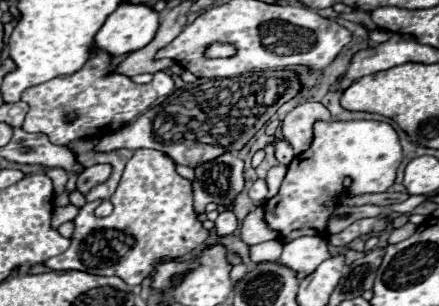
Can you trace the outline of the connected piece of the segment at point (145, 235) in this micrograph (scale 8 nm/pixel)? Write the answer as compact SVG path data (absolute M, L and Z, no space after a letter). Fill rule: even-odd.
M136 150L134 152L134 156L128 160L124 168L124 174L122 174L122 180L116 192L110 196L110 202L114 206L114 212L108 218L94 216L94 208L100 204L100 200L86 202L74 220L76 228L70 240L70 248L62 252L60 256L46 260L44 264L52 270L80 270L80 272L98 274L98 276L118 276L128 286L138 286L144 278L152 274L152 270L160 262L180 258L186 252L200 246L208 238L208 230L202 228L202 222L198 220L194 206L192 206L190 180L182 178L176 172L174 162L158 150Z

